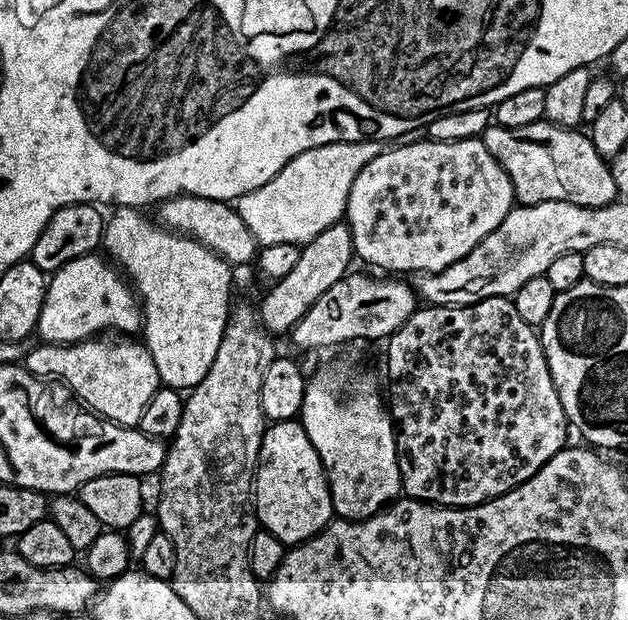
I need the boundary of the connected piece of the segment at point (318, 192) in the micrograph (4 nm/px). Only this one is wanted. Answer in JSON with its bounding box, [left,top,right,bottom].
[235,140,385,246]

